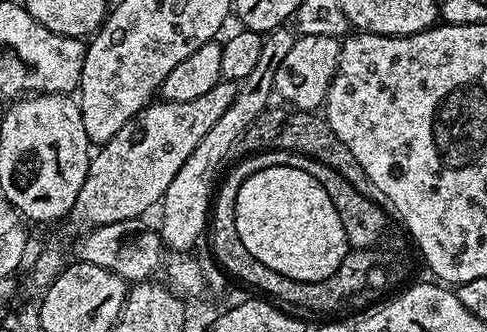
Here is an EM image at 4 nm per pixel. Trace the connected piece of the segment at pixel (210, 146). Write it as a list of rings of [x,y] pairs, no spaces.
[[[287,26],[266,33],[257,67],[249,73],[249,78],[245,78],[238,85],[233,98],[233,106],[229,106],[229,110],[225,110],[225,114],[221,114],[221,118],[217,118],[217,122],[213,122],[209,134],[205,134],[205,138],[201,138],[201,142],[197,142],[197,150],[193,150],[193,154],[189,154],[189,158],[185,158],[185,166],[181,166],[181,170],[177,170],[173,182],[169,182],[169,190],[165,190],[161,201],[163,217],[159,220],[157,231],[164,245],[172,253],[186,253],[198,242],[202,232],[204,235],[209,224],[213,193],[216,191],[217,181],[221,176],[219,167],[228,163],[227,155],[233,142],[237,142],[237,138],[241,138],[241,134],[245,134],[245,130],[249,130],[249,122],[253,122],[253,118],[261,115],[272,103],[277,66],[281,66],[285,54],[289,54],[289,50],[293,50],[296,39],[296,33]]]

